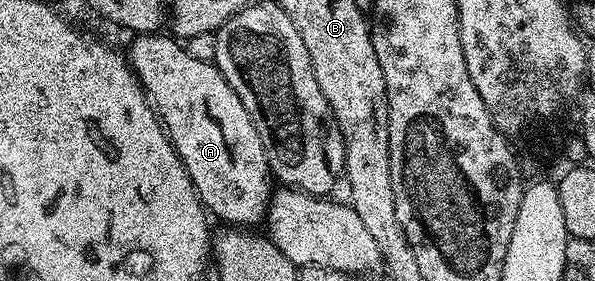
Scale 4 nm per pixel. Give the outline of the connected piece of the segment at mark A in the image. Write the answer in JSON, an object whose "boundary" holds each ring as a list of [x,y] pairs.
{"boundary":[[[138,33],[131,38],[134,40],[130,43],[130,51],[128,50],[130,70],[138,76],[142,90],[146,92],[166,134],[170,137],[174,152],[181,157],[202,206],[213,218],[215,215],[216,218],[223,219],[223,224],[243,229],[253,228],[253,223],[261,224],[265,220],[272,194],[266,150],[260,141],[260,133],[256,133],[256,125],[252,125],[252,117],[248,117],[248,109],[244,109],[240,97],[236,97],[232,85],[228,85],[217,66],[205,57],[192,57],[177,38],[162,34]]]}

